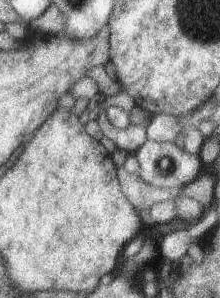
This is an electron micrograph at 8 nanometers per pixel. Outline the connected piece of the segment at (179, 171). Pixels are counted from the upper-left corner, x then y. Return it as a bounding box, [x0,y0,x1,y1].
[136,140,204,190]

